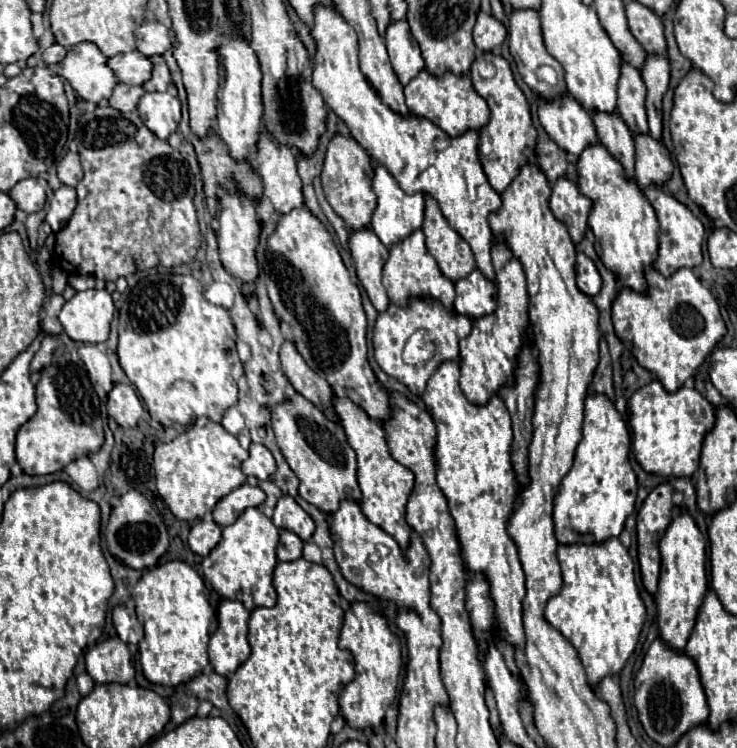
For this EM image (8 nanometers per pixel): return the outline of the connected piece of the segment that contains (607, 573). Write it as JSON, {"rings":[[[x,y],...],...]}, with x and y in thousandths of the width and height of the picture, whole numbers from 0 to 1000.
{"rings":[[[840,719],[805,727],[758,727],[764,783],[739,813],[739,826],[783,866],[796,912],[810,917],[821,904],[840,901],[859,874],[875,832],[875,810],[859,767],[859,749]]]}

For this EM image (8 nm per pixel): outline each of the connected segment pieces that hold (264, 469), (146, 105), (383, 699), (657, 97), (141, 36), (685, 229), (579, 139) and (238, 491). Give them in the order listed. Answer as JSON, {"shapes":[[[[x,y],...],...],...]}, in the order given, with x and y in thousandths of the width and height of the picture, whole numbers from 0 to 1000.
{"shapes":[[[[357,594],[338,596],[338,612],[330,618],[330,631],[335,636],[346,636],[349,642],[362,642],[376,628],[373,612]]],[[[199,123],[189,134],[189,158],[194,166],[218,187],[227,187],[229,179],[240,174],[246,160],[246,139],[229,123]]],[[[479,805],[468,818],[460,864],[476,869],[482,880],[482,906],[460,928],[463,955],[479,973],[509,973],[520,965],[522,952],[539,928],[541,898],[547,890],[544,856],[536,845],[531,845],[525,826],[506,816],[506,807]]],[[[878,75],[875,88],[870,91],[870,104],[878,115],[878,155],[881,155],[881,176],[889,187],[897,187],[900,174],[900,147],[897,134],[908,118],[908,83],[905,78]]],[[[194,29],[183,40],[183,51],[186,51],[186,67],[197,75],[224,72],[232,64],[229,40],[218,29]]],[[[881,249],[875,254],[875,265],[886,275],[886,281],[891,286],[891,294],[897,299],[894,345],[889,350],[889,361],[894,361],[902,372],[908,372],[921,358],[943,358],[943,356],[948,356],[954,350],[954,334],[951,334],[954,332],[954,316],[957,316],[954,299],[940,289],[940,283],[932,275],[927,275],[921,267],[908,262],[894,249]]],[[[775,128],[731,136],[731,160],[745,184],[769,206],[786,211],[796,195],[813,190],[802,152],[786,142]]],[[[330,647],[324,652],[319,652],[313,660],[308,660],[305,666],[300,666],[292,679],[289,679],[289,695],[305,706],[313,698],[319,698],[319,693],[324,693],[324,687],[338,679],[338,676],[354,676],[360,671],[360,658],[351,650],[341,650],[341,647]]]]}

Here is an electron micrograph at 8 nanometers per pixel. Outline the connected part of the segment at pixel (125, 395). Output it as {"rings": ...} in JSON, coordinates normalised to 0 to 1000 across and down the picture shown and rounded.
{"rings":[[[156,513],[148,524],[145,553],[167,572],[186,570],[189,559],[194,556],[194,543],[183,519],[175,513]]]}

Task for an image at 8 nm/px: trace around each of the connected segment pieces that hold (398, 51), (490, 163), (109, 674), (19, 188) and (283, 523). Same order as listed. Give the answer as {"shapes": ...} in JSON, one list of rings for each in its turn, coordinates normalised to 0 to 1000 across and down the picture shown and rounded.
{"shapes":[[[[552,27],[528,29],[522,43],[522,59],[544,112],[552,112],[563,99],[569,99],[569,94],[574,94],[577,83],[571,78],[569,59],[555,43]]],[[[669,75],[669,88],[672,88],[672,102],[666,107],[658,107],[647,96],[647,80],[639,88],[639,110],[645,123],[658,131],[664,139],[666,155],[664,163],[650,174],[650,214],[655,222],[655,230],[664,241],[664,246],[674,254],[682,257],[691,243],[699,238],[704,230],[704,222],[715,219],[718,211],[726,211],[726,193],[729,193],[729,176],[720,163],[720,150],[712,126],[707,118],[699,112],[691,83],[682,75]]],[[[159,850],[121,866],[115,872],[115,885],[121,904],[132,914],[148,914],[148,912],[172,914],[183,904],[175,866]]],[[[34,238],[34,241],[26,241],[12,254],[12,262],[23,273],[23,278],[28,278],[31,283],[37,283],[37,286],[50,283],[61,273],[61,265],[64,265],[64,243],[56,241],[56,238]]],[[[384,660],[379,666],[368,695],[376,706],[387,706],[387,709],[400,711],[408,722],[419,722],[425,709],[427,709],[427,701],[422,695],[422,690],[392,660]]]]}

